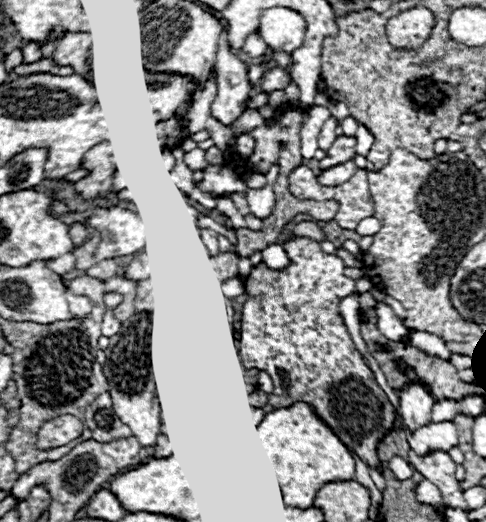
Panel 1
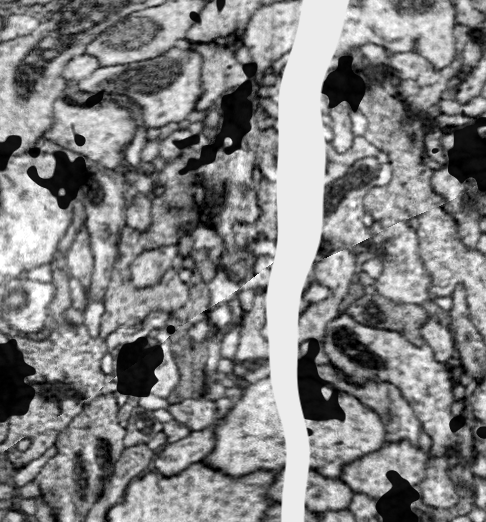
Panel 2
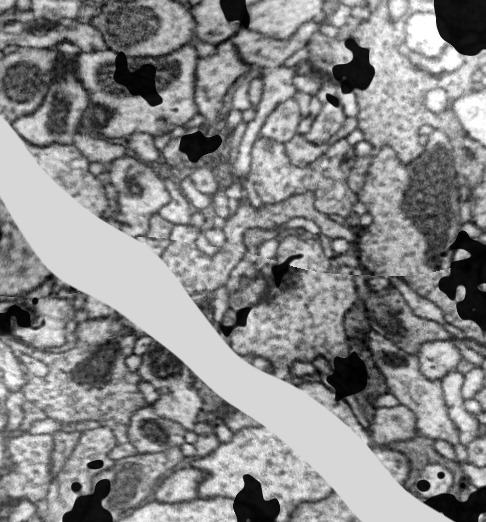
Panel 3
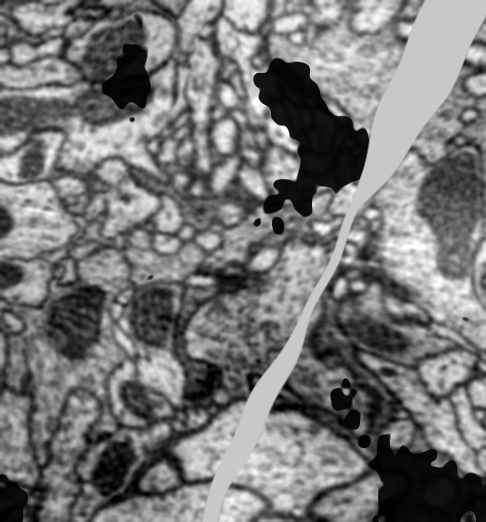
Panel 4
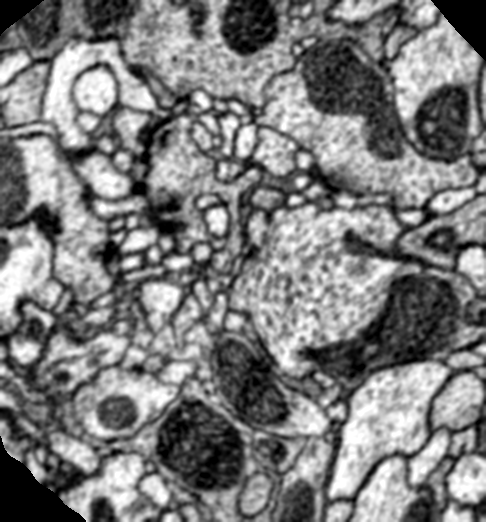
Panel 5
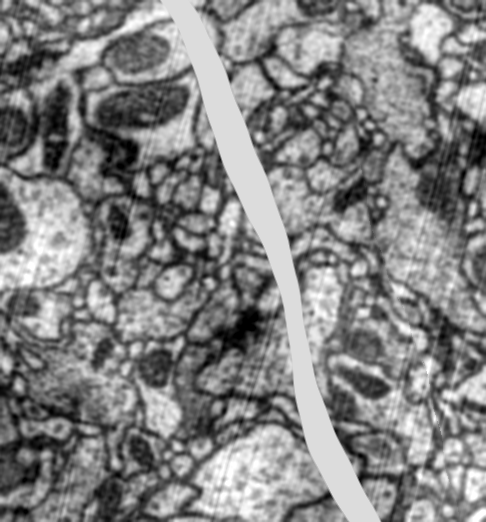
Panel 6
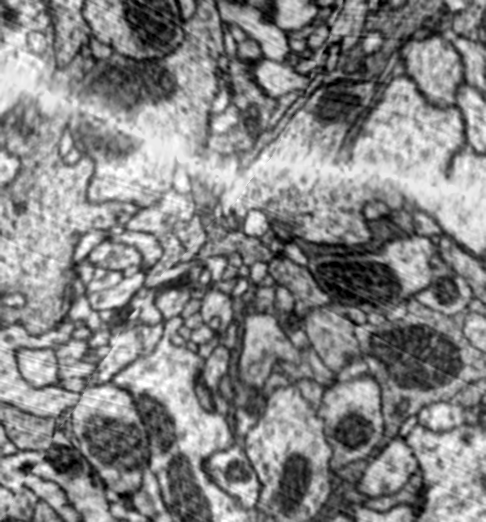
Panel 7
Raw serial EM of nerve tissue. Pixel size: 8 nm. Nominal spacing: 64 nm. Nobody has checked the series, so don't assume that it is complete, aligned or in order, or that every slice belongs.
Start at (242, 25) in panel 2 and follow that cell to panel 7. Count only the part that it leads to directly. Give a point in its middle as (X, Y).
(6, 384)

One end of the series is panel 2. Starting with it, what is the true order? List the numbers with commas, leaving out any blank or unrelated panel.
2, 6, 3, 4, 7, 1, 5

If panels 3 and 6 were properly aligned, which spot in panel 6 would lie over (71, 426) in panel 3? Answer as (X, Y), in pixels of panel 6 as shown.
(68, 431)

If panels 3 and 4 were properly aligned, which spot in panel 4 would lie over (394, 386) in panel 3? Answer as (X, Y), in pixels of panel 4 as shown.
(388, 396)

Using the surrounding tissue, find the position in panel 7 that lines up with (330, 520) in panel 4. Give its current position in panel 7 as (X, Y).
(449, 76)

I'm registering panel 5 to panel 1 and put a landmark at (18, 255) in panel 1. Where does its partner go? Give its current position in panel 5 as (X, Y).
(89, 381)

